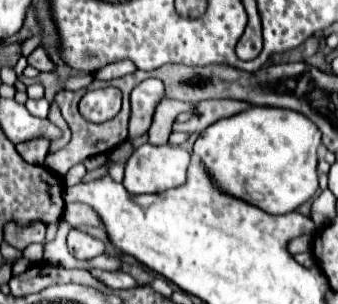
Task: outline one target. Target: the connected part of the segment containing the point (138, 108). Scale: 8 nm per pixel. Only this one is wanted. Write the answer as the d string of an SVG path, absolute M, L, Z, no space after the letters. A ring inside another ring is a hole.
M145 79L131 91L129 137L139 137L147 133L153 121L155 107L163 97L165 97L165 89L159 79Z

